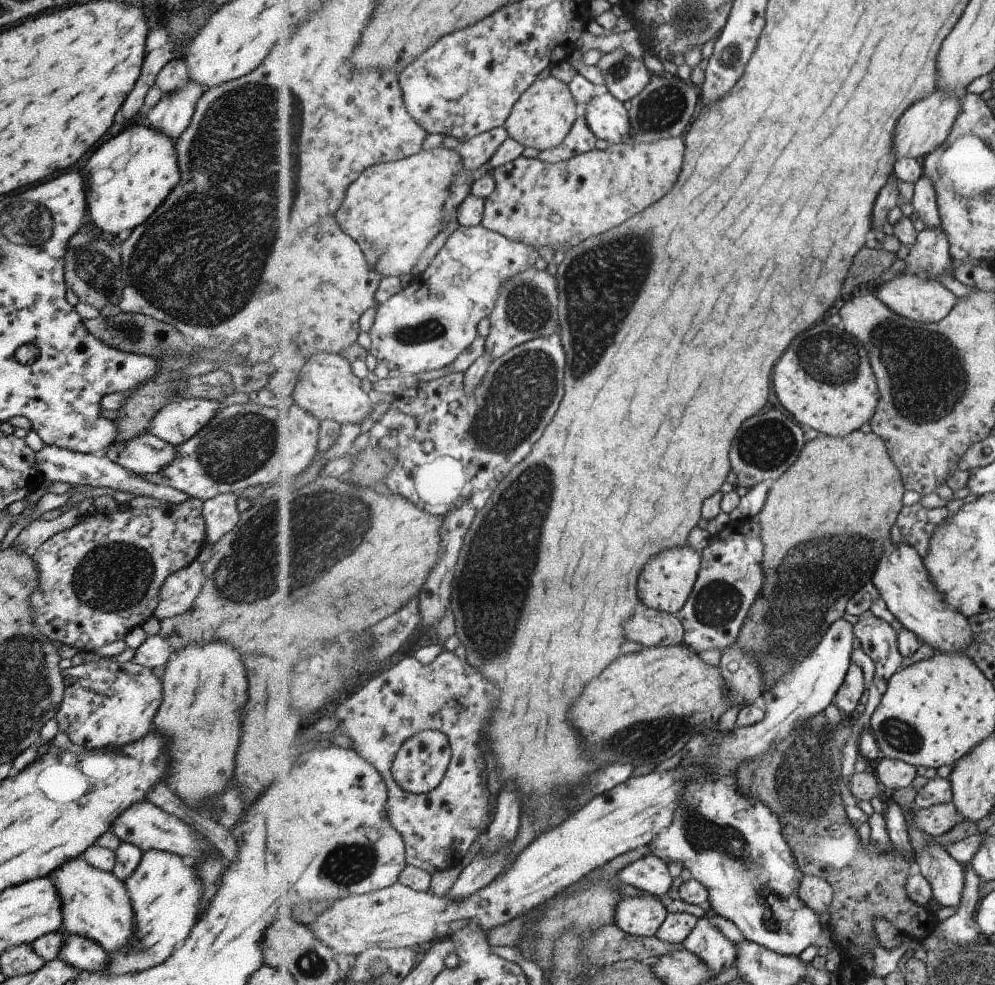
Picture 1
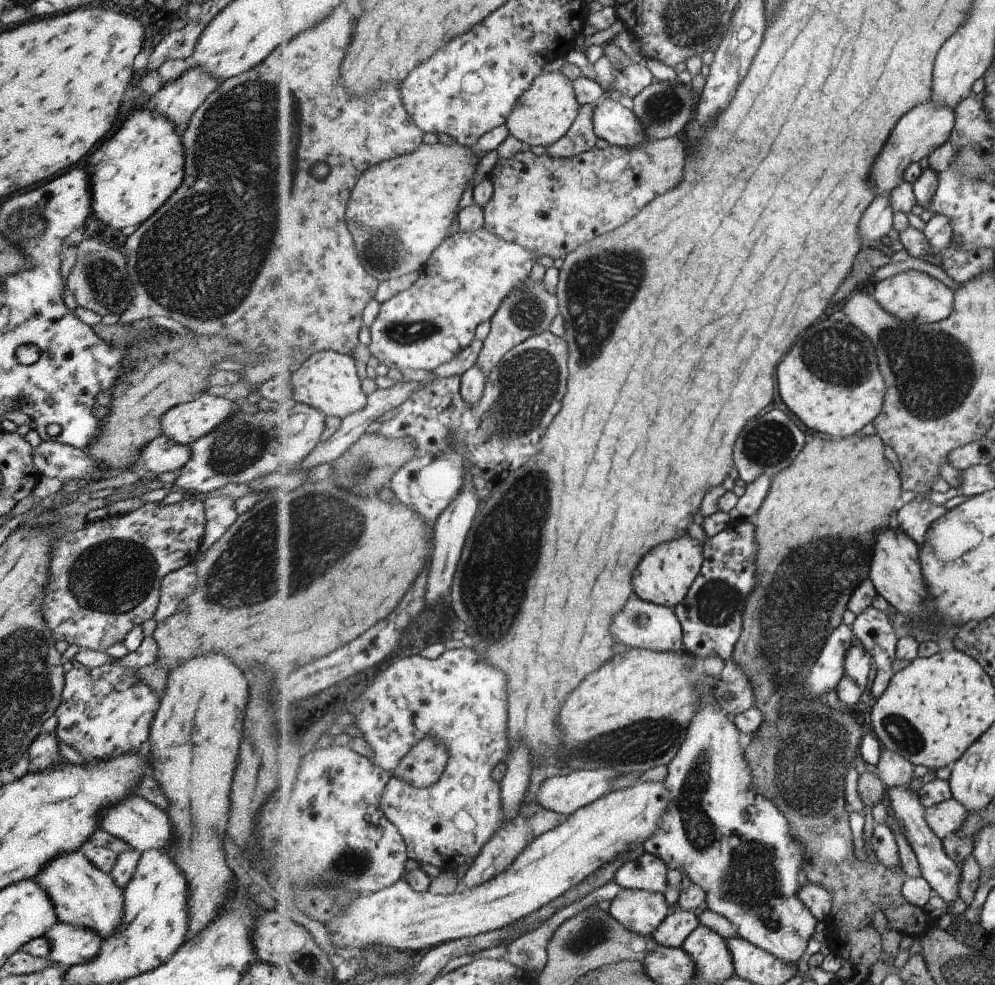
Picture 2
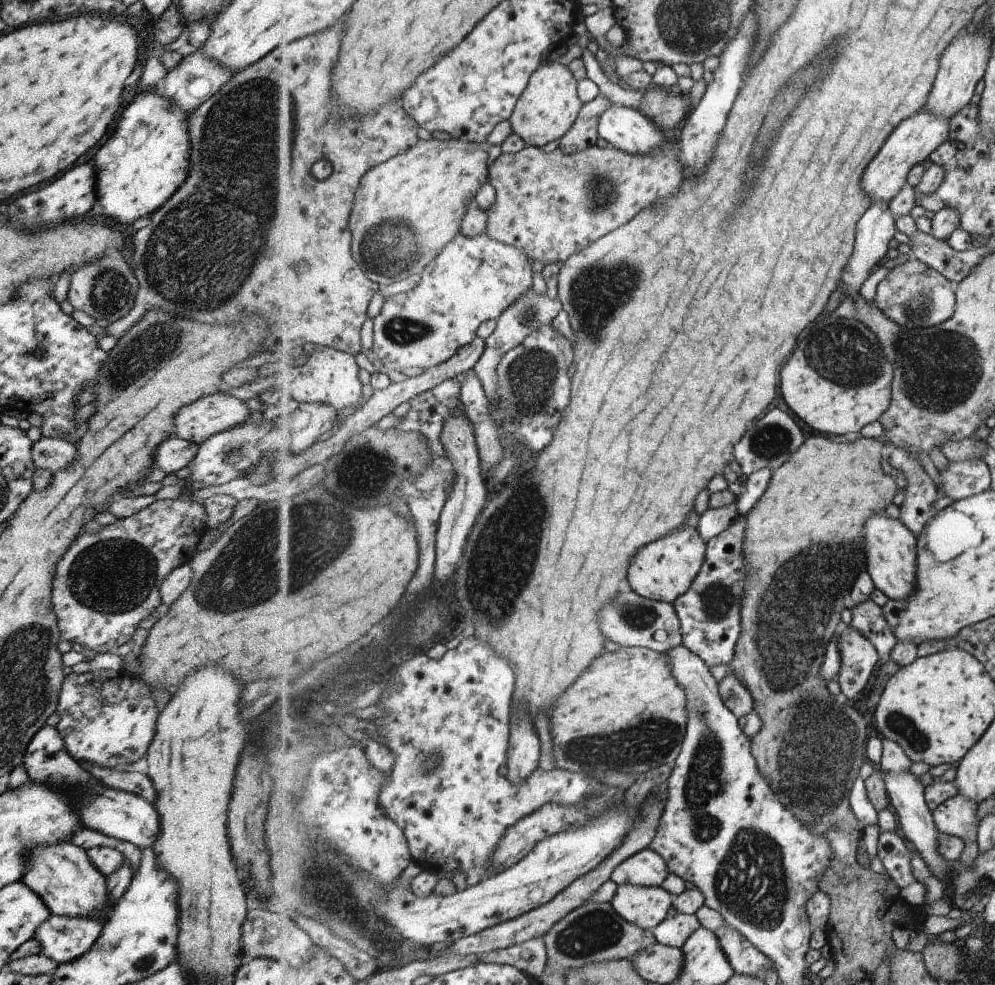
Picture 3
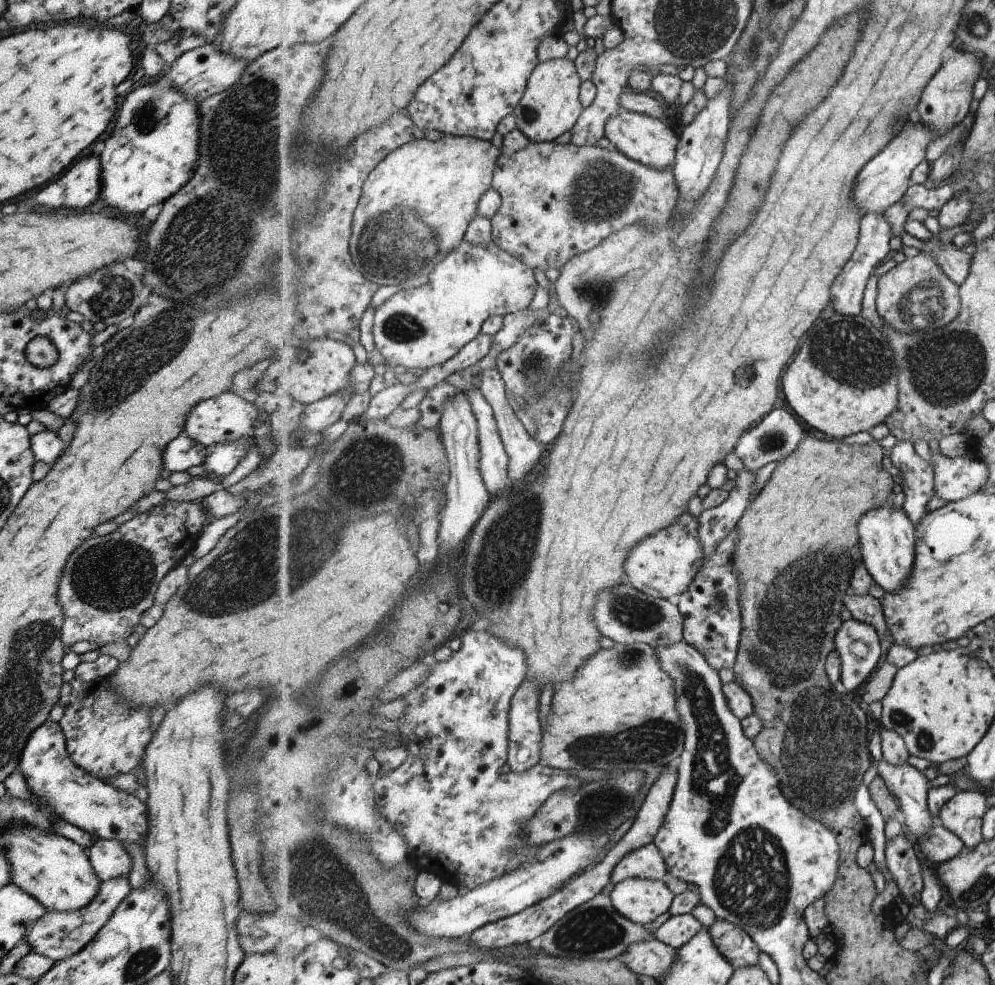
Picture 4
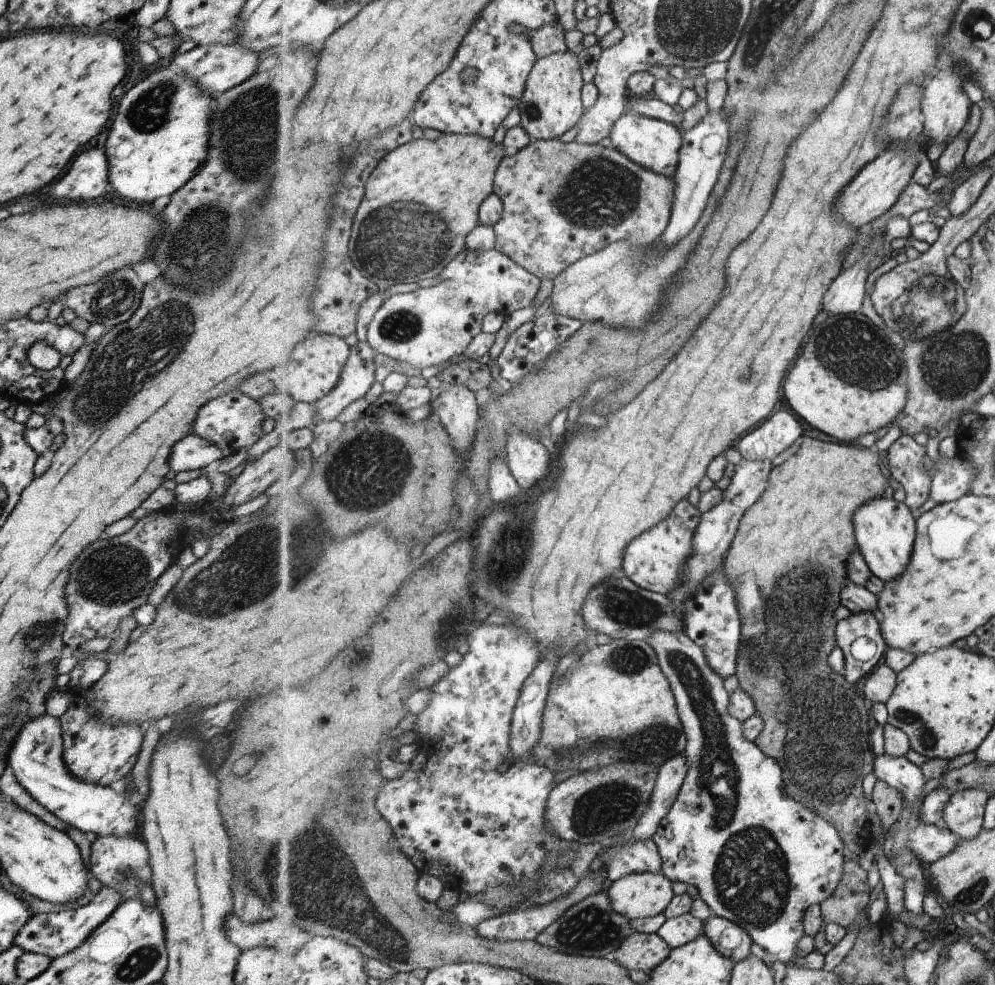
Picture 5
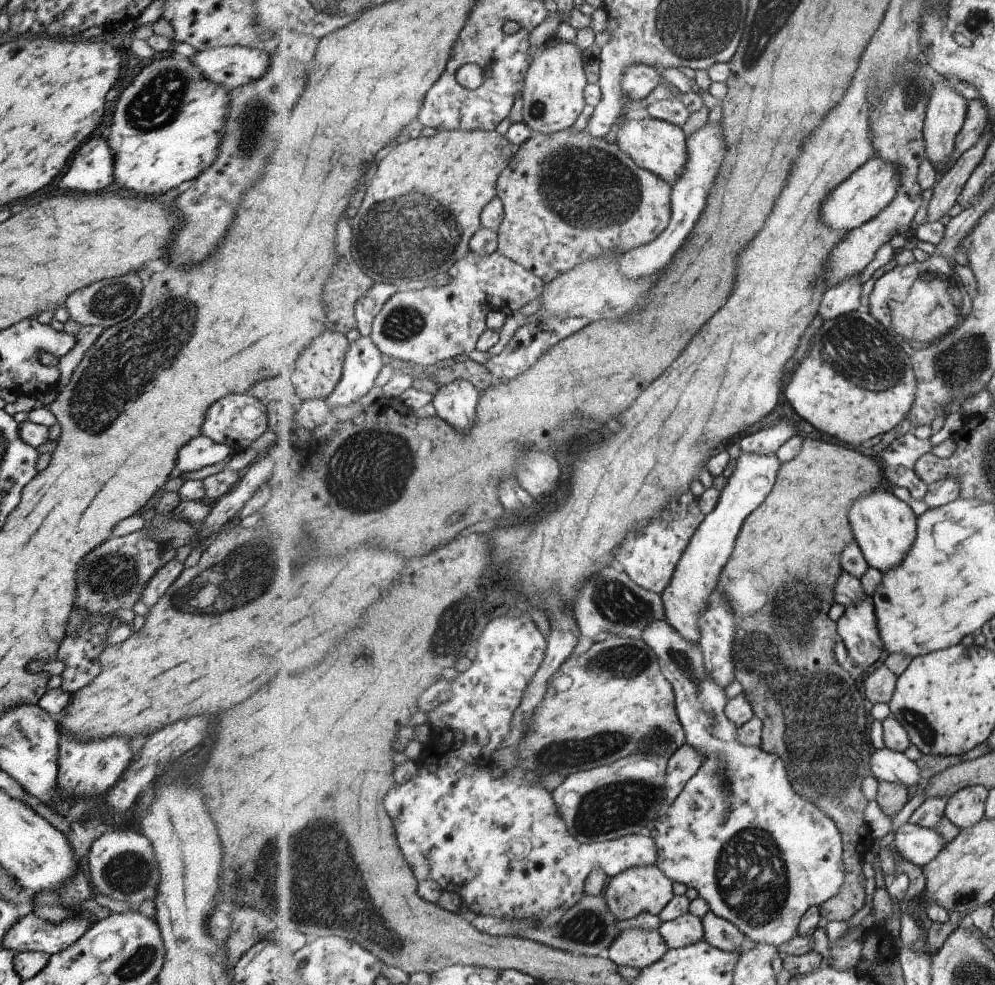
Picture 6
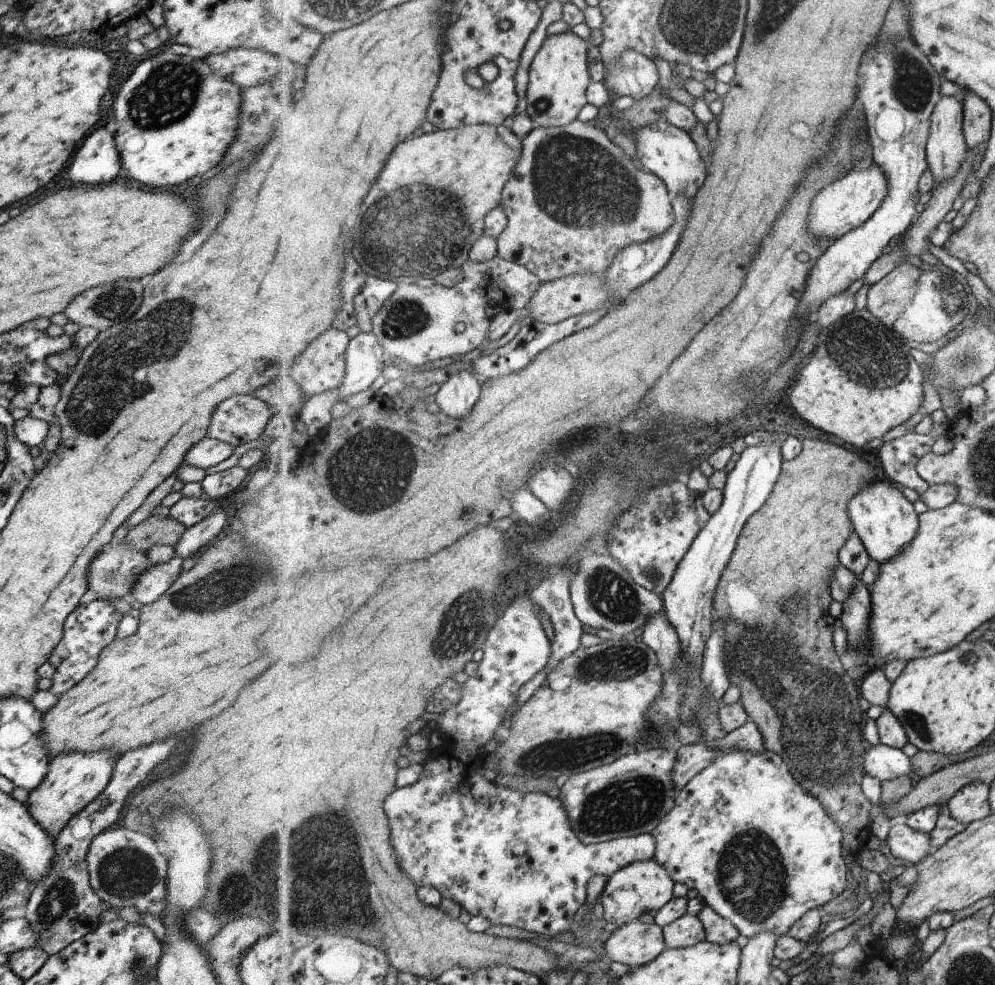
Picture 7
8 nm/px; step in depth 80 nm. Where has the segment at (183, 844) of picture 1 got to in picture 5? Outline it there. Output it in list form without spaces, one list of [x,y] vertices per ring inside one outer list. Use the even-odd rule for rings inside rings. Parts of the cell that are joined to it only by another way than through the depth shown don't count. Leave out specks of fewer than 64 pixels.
[[[43,713],[38,717],[27,719],[14,736],[6,756],[6,766],[35,802],[55,818],[65,822],[65,825],[79,829],[88,837],[113,834],[122,837],[133,832],[135,828],[133,799],[127,798],[117,786],[102,787],[80,781],[65,768],[58,718]]]

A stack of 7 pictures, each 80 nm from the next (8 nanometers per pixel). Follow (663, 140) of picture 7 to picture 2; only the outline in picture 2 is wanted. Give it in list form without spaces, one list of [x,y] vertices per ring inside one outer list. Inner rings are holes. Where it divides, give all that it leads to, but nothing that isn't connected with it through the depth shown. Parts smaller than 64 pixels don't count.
[[[605,96],[594,107],[594,132],[599,139],[625,148],[648,141],[641,120],[619,99]]]

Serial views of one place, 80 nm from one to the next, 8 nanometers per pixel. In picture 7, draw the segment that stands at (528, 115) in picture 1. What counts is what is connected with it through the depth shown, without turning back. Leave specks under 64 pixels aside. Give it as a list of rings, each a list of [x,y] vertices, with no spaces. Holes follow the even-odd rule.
[[[567,31],[548,36],[534,56],[528,71],[527,111],[537,127],[563,128],[577,120],[588,104],[587,90],[592,84],[589,76],[589,48],[591,45]]]

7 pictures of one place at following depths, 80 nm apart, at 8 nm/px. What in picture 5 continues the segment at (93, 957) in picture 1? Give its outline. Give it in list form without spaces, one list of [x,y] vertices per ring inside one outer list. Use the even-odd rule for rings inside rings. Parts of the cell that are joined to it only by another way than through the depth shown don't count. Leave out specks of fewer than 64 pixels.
[[[101,887],[89,904],[75,910],[58,913],[37,913],[31,916],[18,928],[12,938],[12,944],[18,946],[23,952],[41,953],[50,959],[64,955],[73,950],[87,938],[91,931],[99,926],[121,902],[120,896],[111,889]]]

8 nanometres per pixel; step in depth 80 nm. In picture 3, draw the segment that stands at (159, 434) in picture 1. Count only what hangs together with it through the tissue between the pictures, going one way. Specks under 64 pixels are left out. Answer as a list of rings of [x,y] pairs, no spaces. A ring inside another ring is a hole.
[[[216,392],[214,394],[203,396],[191,404],[181,406],[175,416],[173,416],[173,437],[181,438],[185,442],[199,445],[205,441],[205,438],[219,434],[223,430],[229,430],[233,426],[243,424],[246,419],[254,416],[258,409],[253,403],[246,403],[237,400],[227,393]]]

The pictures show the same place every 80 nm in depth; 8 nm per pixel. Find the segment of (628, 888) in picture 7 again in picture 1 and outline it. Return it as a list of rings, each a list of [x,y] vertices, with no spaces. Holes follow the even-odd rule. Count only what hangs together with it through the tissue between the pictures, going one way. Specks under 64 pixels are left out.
[[[645,895],[622,897],[615,910],[615,920],[624,933],[643,938],[657,937],[666,922],[667,908],[657,896]]]

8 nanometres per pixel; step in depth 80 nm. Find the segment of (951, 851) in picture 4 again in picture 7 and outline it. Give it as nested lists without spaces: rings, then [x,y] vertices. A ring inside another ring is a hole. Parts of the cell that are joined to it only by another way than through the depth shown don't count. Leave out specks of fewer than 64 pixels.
[[[900,820],[891,828],[886,849],[894,859],[915,865],[934,851],[931,834],[919,832]]]

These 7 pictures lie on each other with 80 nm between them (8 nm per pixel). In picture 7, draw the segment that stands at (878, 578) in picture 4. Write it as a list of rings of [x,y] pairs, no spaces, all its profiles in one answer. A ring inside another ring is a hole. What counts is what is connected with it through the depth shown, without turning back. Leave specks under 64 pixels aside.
[[[876,479],[865,490],[861,490],[861,494],[851,500],[848,510],[854,533],[861,538],[869,558],[879,562],[880,566],[899,556],[905,546],[915,540],[920,530],[920,515],[917,514],[913,502],[909,502],[895,484],[883,482],[883,479]]]

